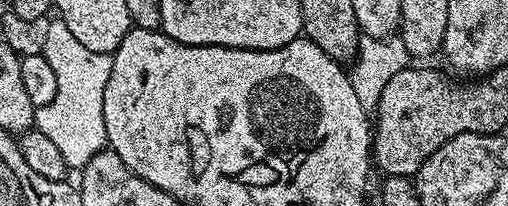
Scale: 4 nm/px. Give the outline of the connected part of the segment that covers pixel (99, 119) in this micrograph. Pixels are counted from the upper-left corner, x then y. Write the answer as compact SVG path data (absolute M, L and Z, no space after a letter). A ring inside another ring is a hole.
M58 17L51 19L42 55L53 69L56 93L53 101L44 107L35 108L34 130L45 133L45 137L57 145L68 168L82 169L97 152L108 146L103 102L113 61L110 55L85 49L85 45L81 45L81 41L69 33L69 25L65 25L65 21Z

